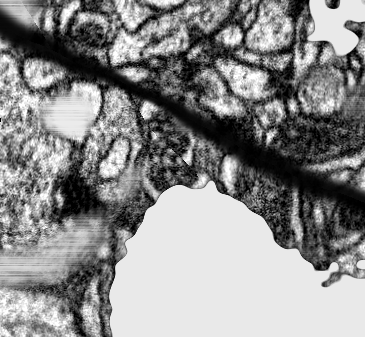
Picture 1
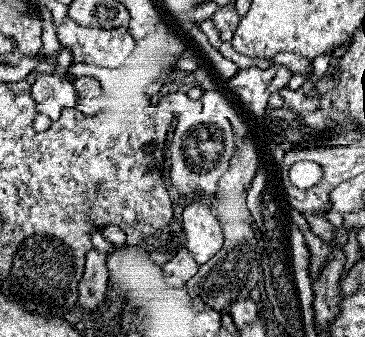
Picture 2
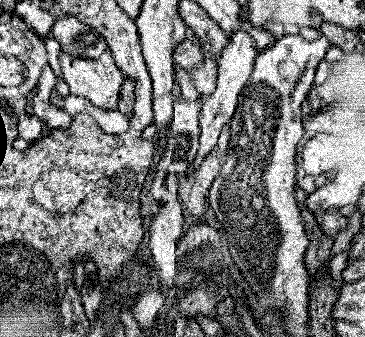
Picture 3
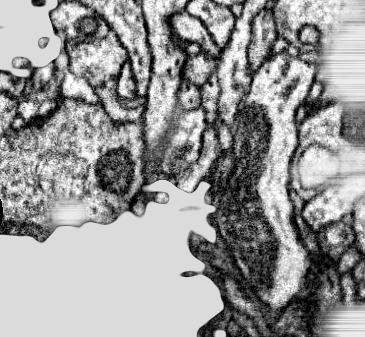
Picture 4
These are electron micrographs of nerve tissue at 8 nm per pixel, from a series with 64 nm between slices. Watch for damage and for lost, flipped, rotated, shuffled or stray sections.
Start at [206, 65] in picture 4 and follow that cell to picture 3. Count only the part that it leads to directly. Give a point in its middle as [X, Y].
[190, 55]

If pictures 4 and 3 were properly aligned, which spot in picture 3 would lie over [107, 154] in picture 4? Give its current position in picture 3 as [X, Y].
[110, 171]

